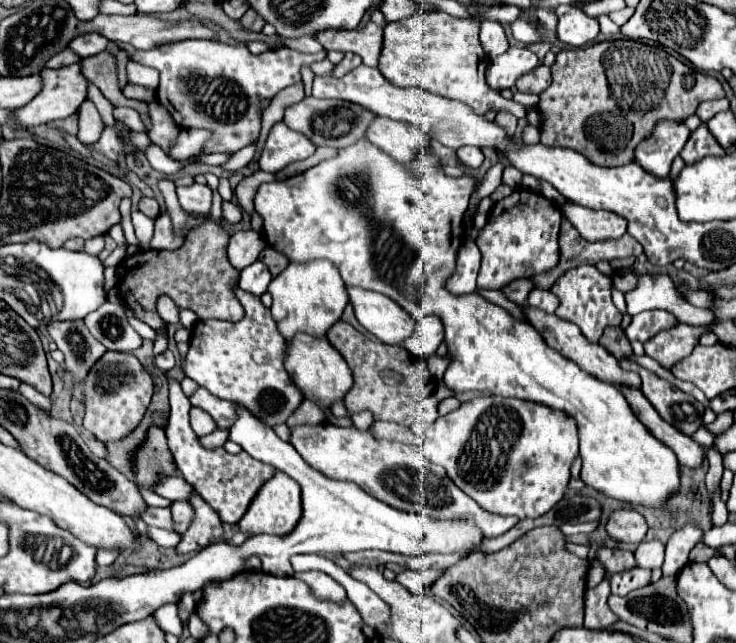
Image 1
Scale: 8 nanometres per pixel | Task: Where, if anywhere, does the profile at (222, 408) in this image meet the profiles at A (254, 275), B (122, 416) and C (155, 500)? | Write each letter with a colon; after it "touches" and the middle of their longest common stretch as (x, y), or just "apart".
A: apart
B: apart
C: apart

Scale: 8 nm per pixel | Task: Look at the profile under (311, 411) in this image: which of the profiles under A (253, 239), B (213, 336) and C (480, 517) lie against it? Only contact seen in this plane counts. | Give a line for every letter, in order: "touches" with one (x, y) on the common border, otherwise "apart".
A: apart
B: touches (295, 411)
C: touches (308, 424)

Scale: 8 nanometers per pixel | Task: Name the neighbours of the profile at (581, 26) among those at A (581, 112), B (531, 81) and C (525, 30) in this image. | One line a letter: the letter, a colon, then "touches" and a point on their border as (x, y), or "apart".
A: touches (584, 46)
B: apart
C: touches (557, 25)

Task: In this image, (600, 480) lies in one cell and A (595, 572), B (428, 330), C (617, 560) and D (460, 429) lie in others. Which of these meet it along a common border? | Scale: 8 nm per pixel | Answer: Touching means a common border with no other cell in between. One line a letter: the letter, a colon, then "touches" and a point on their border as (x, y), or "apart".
A: apart
B: touches (441, 322)
C: apart
D: touches (542, 405)

